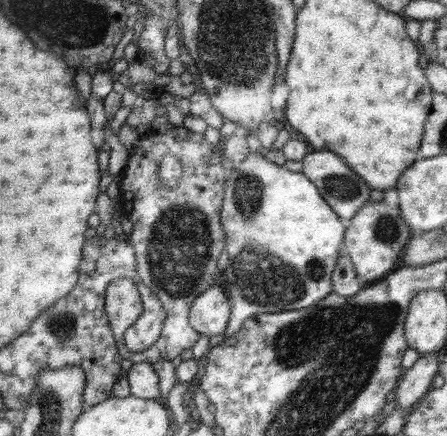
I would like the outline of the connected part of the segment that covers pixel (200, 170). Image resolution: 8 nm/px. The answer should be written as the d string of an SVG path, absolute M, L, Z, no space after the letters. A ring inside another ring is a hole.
M174 123L174 127L165 135L154 131L141 137L141 145L131 153L129 164L125 167L120 183L120 192L124 196L124 210L127 217L133 222L133 233L131 244L137 249L138 271L141 272L142 279L148 284L154 293L164 302L168 317L162 337L156 345L146 351L130 351L126 339L128 330L145 313L145 304L138 284L128 277L115 279L108 288L107 306L108 315L114 327L115 337L118 338L119 351L131 360L134 364L171 362L180 357L186 350L192 349L192 345L198 339L198 332L189 322L189 311L193 307L193 302L202 294L206 288L210 287L216 277L218 277L218 257L220 251L224 249L224 233L220 229L220 211L222 211L222 194L224 187L224 167L222 167L223 137L217 146L212 146L206 141L204 135L192 133ZM176 154L185 164L185 175L182 185L170 189L163 185L159 179L159 168L164 156Z

